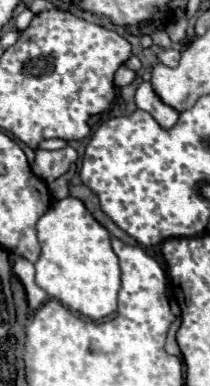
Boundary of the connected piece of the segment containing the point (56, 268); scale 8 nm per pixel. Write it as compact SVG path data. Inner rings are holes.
M66 197L52 203L38 221L38 241L42 255L36 261L36 285L40 289L94 321L116 311L120 291L118 257L110 247L108 231L90 215L82 201Z

